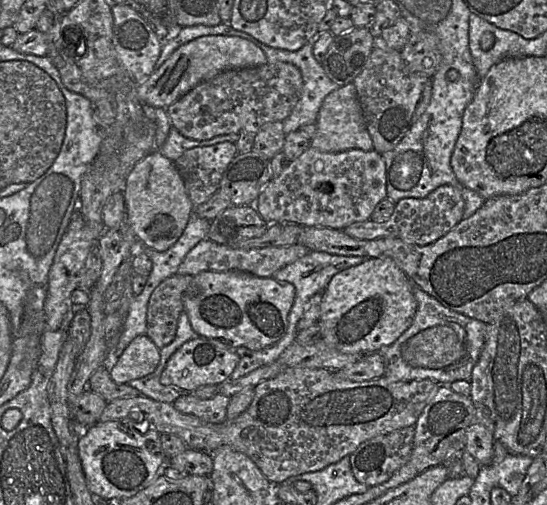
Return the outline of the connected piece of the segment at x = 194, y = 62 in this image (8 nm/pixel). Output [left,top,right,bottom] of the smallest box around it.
[137,35,265,109]

